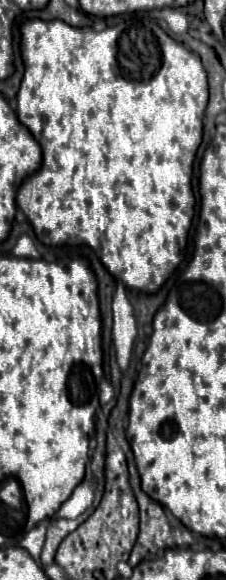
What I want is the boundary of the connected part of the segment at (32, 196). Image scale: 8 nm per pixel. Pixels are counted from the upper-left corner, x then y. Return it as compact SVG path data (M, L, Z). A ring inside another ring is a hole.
M129 17L113 27L95 31L91 27L71 27L63 21L25 21L21 25L21 45L25 61L25 77L17 93L17 117L31 131L43 151L43 165L37 173L29 175L17 193L17 205L33 225L37 239L43 245L93 245L105 269L125 283L127 289L141 293L157 293L169 275L181 265L187 253L187 235L193 221L195 197L191 191L193 159L203 137L203 117L207 107L207 73L201 59L175 43L157 23L151 19Z

